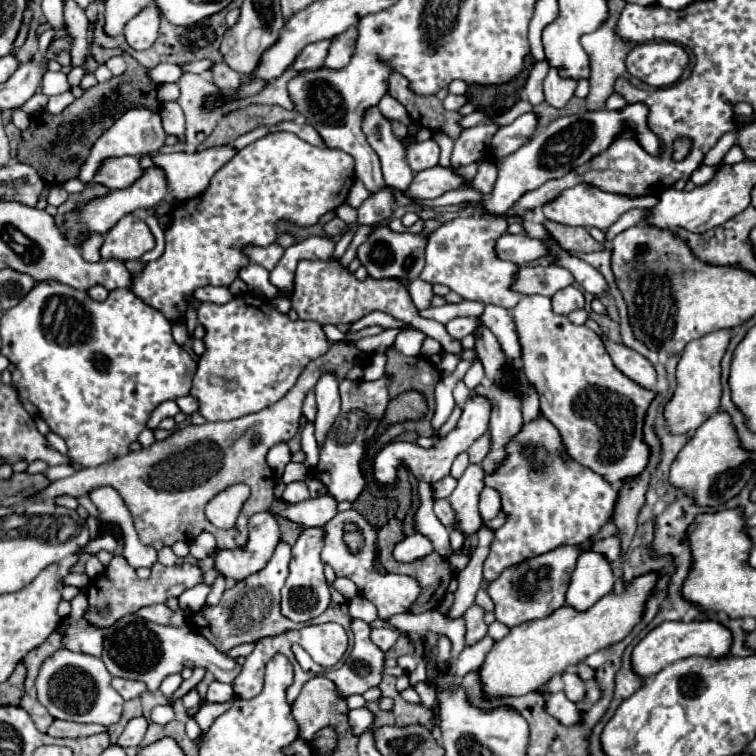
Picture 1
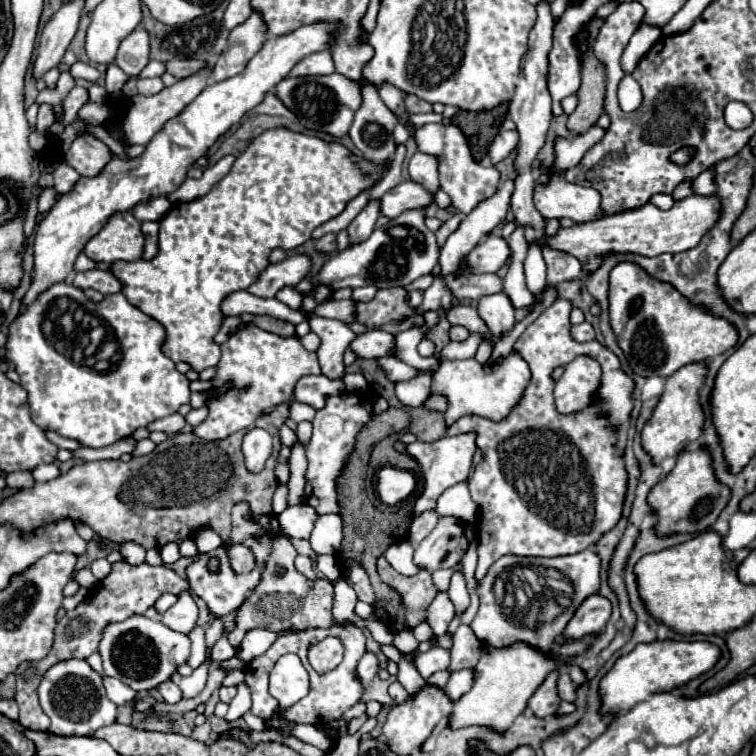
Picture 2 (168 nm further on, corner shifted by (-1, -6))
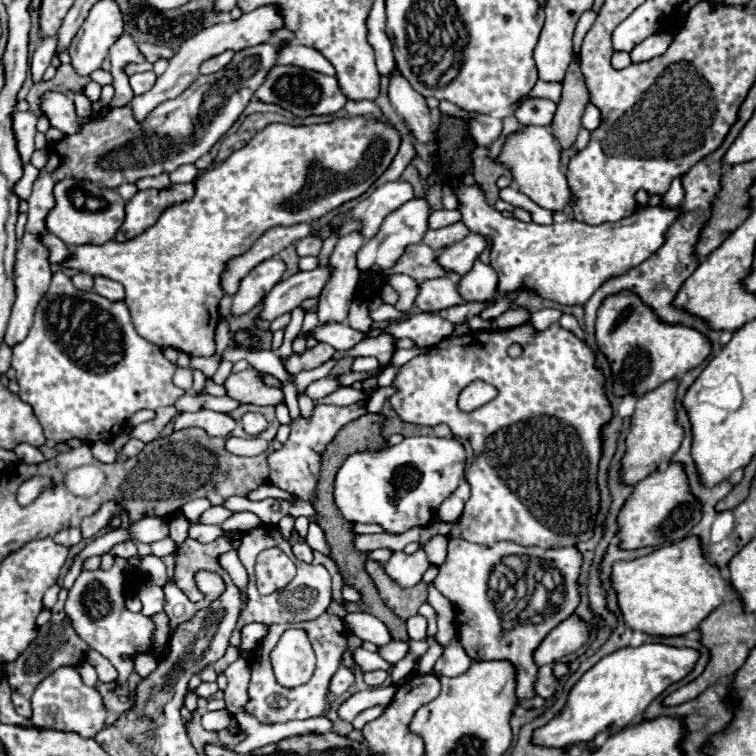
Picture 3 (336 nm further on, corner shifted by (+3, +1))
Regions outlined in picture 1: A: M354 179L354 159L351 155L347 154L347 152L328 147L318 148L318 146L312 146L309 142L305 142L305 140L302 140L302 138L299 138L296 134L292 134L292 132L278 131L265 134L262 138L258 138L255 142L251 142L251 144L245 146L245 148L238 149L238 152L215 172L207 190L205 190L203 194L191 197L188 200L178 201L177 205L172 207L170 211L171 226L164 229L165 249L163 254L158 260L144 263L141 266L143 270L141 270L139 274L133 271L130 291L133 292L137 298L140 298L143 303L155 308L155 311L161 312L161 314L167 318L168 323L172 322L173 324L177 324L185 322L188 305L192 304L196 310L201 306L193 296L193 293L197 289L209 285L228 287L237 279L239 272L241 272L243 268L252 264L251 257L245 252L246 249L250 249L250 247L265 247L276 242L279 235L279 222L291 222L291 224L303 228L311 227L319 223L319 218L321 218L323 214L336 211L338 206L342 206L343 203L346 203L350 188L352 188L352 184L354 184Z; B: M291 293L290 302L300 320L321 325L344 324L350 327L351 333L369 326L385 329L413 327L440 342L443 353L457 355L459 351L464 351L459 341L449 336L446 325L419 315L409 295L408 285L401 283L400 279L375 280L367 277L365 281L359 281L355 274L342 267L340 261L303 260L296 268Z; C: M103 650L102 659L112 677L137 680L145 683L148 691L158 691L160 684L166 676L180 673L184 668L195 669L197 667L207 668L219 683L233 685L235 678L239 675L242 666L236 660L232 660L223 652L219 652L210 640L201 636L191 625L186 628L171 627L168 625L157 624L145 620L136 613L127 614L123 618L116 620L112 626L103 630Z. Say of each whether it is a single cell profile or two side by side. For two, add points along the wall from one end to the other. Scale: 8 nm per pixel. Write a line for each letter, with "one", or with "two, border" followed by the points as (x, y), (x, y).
A: one
B: two, border (405, 325), (392, 315), (376, 310), (370, 311), (349, 326)
C: one

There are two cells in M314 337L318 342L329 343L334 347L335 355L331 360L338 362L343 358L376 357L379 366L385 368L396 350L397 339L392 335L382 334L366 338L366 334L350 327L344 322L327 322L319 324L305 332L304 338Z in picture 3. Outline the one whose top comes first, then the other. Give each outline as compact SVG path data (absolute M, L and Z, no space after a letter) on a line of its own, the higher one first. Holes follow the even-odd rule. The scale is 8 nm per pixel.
M347 320L344 322L327 322L319 324L305 332L304 338L314 337L318 342L329 343L335 350L348 350L366 338L366 334L350 327Z
M382 334L378 337L364 338L356 346L348 350L335 350L331 360L338 362L343 358L376 357L379 366L385 368L396 350L397 339L392 335Z

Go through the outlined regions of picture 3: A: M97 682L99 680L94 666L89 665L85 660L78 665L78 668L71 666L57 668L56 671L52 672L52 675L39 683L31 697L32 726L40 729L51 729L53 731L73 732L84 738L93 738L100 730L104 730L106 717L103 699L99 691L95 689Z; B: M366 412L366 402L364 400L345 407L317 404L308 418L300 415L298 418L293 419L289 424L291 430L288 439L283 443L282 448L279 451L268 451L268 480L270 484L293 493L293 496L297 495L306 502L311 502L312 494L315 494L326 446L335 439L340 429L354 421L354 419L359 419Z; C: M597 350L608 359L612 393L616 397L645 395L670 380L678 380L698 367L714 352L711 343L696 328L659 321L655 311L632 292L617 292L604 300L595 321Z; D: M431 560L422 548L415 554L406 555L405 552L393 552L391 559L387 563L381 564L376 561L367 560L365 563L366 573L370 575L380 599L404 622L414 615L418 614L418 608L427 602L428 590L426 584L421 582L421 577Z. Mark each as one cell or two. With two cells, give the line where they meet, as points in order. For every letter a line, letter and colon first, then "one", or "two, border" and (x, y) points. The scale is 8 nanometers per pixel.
A: two, border (77, 668), (76, 670), (81, 680), (94, 687)
B: one
C: one
D: two, border (383, 564), (383, 570), (397, 584), (404, 588), (421, 582)

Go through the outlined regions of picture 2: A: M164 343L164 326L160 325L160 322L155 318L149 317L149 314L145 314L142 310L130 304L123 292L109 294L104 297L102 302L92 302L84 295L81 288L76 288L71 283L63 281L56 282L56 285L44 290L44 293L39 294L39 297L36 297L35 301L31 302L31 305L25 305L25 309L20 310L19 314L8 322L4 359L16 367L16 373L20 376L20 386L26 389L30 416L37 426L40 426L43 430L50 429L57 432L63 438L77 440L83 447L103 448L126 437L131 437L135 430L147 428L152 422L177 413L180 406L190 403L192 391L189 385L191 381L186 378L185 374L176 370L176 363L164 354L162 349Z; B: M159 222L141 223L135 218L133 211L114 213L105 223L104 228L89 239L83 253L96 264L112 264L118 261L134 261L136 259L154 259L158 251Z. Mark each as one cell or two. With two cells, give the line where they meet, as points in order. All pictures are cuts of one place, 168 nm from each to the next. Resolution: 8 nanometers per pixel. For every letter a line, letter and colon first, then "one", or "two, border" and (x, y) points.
A: one
B: two, border (141, 223), (141, 233), (144, 237), (142, 258)

